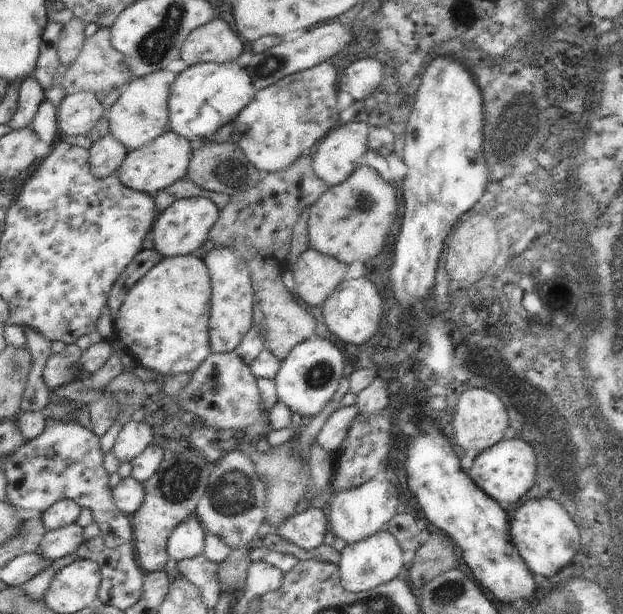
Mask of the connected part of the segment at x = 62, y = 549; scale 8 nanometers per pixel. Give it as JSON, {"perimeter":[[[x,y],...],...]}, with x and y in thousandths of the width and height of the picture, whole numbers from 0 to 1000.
{"perimeter":[[[117,852],[96,862],[79,863],[69,871],[58,899],[79,914],[91,914],[117,902],[135,884],[135,862]]]}

